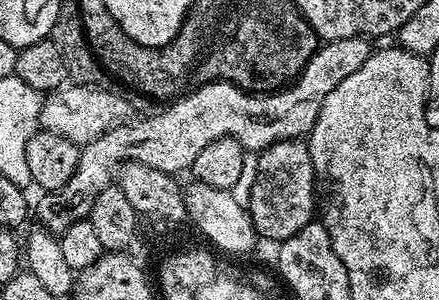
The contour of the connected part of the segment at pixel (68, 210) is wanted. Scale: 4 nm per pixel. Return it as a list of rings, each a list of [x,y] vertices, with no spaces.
[[[364,36],[323,43],[297,80],[277,92],[246,92],[231,84],[229,79],[218,78],[214,83],[201,85],[167,103],[167,108],[155,116],[118,124],[79,151],[76,174],[72,174],[60,190],[39,195],[38,220],[42,223],[39,225],[61,234],[78,220],[87,219],[92,202],[100,198],[104,189],[111,187],[116,169],[127,162],[179,174],[185,168],[186,171],[193,169],[196,154],[210,142],[216,142],[216,138],[232,138],[240,142],[247,153],[257,154],[278,140],[309,137],[320,114],[320,106],[324,106],[324,98],[328,98],[348,74],[360,70],[360,66],[368,62],[372,51],[370,44]]]

